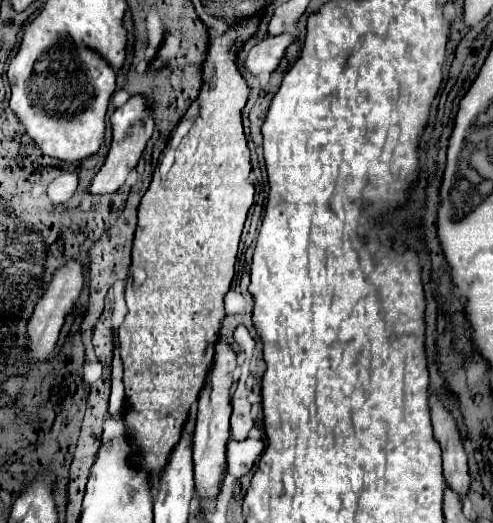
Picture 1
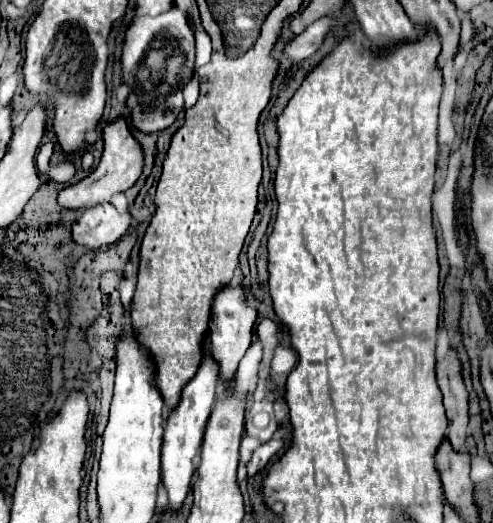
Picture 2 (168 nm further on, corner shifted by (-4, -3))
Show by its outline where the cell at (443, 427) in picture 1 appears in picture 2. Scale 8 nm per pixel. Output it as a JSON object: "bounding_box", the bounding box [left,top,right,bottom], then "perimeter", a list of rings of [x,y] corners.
{"bounding_box":[436,351,468,451],"perimeter":[[[448,351],[446,359],[436,365],[438,387],[444,395],[444,407],[448,417],[448,435],[454,451],[462,451],[466,447],[466,431],[468,431],[468,393],[460,375],[460,361],[454,351]]]}

